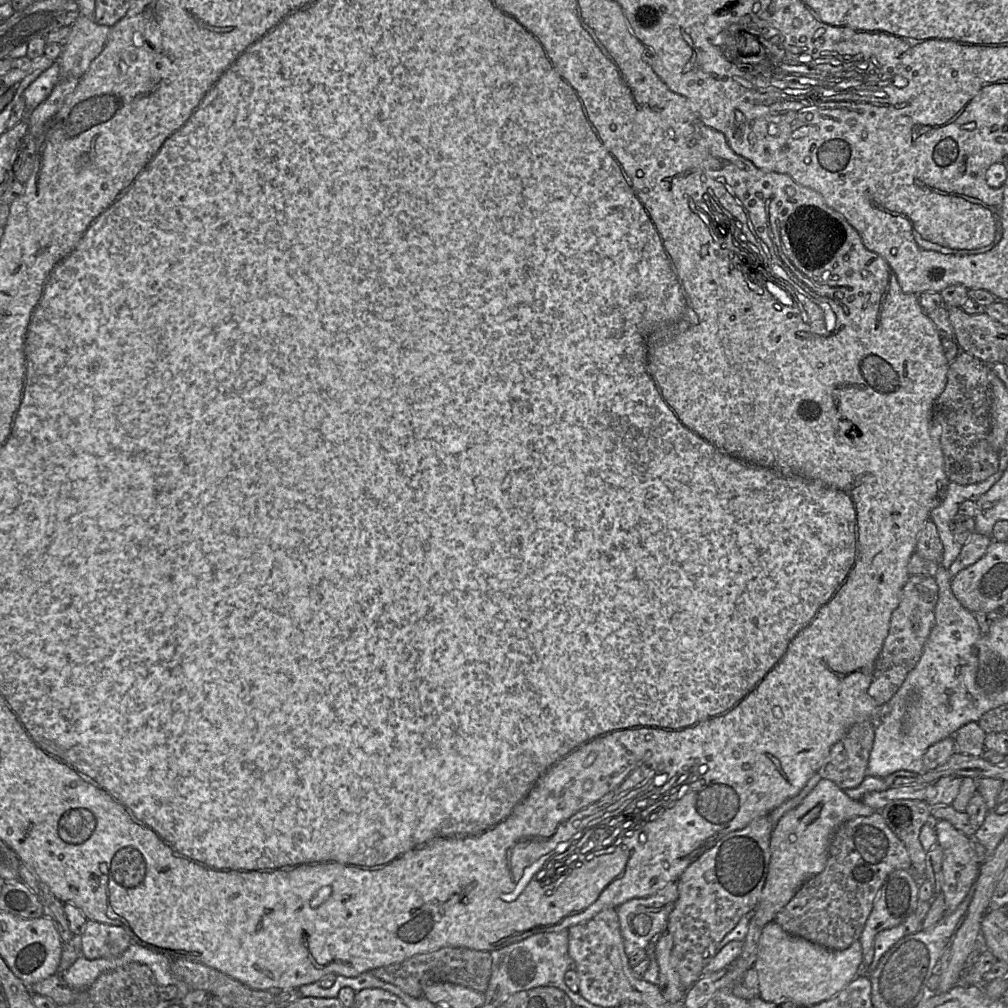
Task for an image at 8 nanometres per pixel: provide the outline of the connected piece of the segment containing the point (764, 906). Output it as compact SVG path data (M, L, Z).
M822 778L801 804L788 811L772 831L768 875L752 919L761 928L772 922L798 889L825 869L829 848L838 827L852 818L870 816L875 811L862 801L850 798L831 780Z

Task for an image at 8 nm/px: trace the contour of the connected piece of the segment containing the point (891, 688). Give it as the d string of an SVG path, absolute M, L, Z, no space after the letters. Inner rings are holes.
M910 575L905 583L898 607L892 612L888 635L876 659L869 695L880 705L887 704L900 689L909 672L918 663L926 640L935 624L938 586L933 576Z

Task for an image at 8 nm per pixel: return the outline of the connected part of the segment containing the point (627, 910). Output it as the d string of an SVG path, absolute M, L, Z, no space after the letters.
M673 881L652 896L634 898L616 908L624 948L629 960L639 950L646 949L651 941L655 943L659 935L667 932L669 914L675 907L678 895L678 881Z

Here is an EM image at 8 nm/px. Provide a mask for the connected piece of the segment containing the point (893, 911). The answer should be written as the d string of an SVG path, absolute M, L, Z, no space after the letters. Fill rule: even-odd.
M895 870L884 880L873 904L872 911L865 923L859 941L862 946L862 969L868 968L874 956L874 939L882 930L901 924L917 907L919 885L909 870Z

